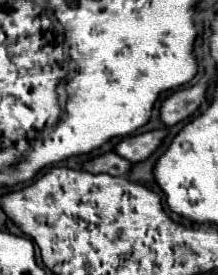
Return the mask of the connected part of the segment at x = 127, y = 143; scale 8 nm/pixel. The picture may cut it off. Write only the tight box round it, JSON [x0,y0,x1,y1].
[113,129,165,163]

